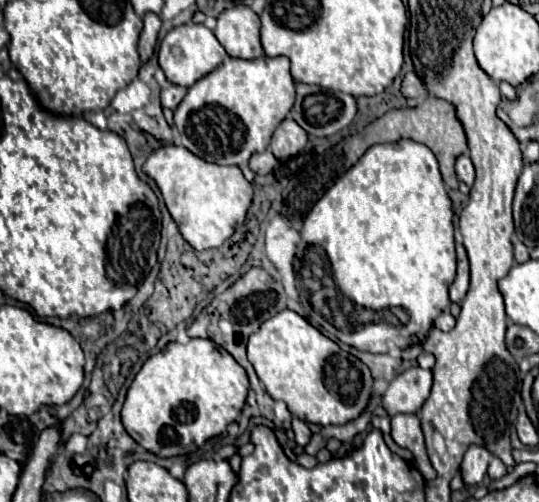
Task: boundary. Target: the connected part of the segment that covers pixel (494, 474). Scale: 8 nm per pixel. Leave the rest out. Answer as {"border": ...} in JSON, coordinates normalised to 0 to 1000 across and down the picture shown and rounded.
{"border":[[[917,910],[917,914],[909,918],[909,930],[905,930],[905,946],[909,946],[909,954],[931,954],[939,942],[942,942],[939,926],[935,926],[928,914]]]}

